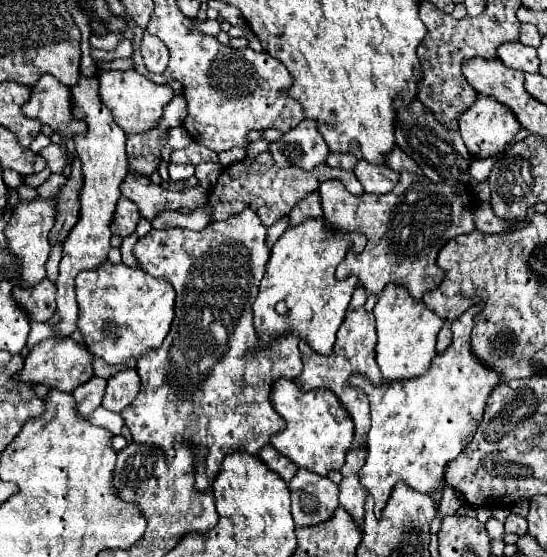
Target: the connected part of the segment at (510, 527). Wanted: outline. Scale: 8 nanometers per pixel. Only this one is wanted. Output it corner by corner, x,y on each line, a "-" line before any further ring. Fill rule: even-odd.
511,513
505,519
505,533
517,533
517,535
525,535
527,533
527,519
519,517
515,513

